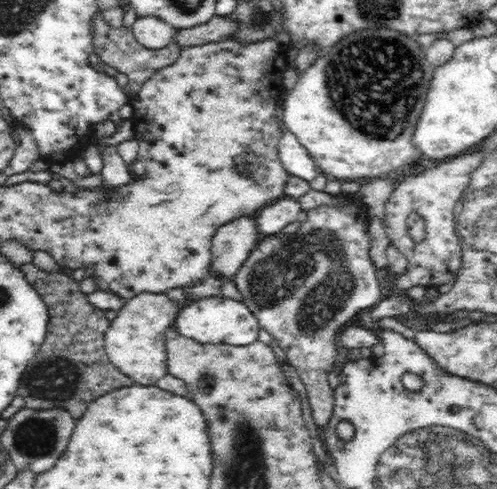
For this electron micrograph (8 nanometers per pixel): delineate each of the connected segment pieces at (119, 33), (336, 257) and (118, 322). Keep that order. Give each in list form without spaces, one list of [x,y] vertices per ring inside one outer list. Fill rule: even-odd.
[[[99,12],[96,15],[96,34],[93,41],[94,51],[96,51],[97,56],[102,62],[119,70],[122,74],[126,74],[132,95],[138,93],[142,83],[146,82],[152,74],[156,74],[157,70],[170,66],[170,64],[174,64],[174,62],[178,60],[182,48],[178,47],[176,43],[171,42],[164,46],[164,48],[156,50],[146,48],[134,39],[131,29],[110,27],[110,25],[106,24],[106,21],[102,19],[102,14],[103,12]]]
[[[350,198],[350,204],[344,208],[334,206],[318,206],[307,211],[307,220],[293,233],[277,233],[261,235],[256,248],[248,254],[248,258],[240,270],[230,278],[242,294],[242,303],[255,314],[259,329],[270,333],[276,344],[286,352],[286,363],[297,369],[299,378],[306,384],[308,402],[314,410],[314,422],[318,428],[325,428],[332,416],[334,406],[333,388],[324,376],[304,376],[304,374],[326,374],[337,367],[345,357],[338,348],[337,338],[344,320],[364,308],[374,307],[381,302],[385,293],[382,282],[378,282],[377,269],[370,264],[368,256],[368,224],[364,206]]]
[[[213,276],[212,278],[208,278],[204,284],[184,286],[182,289],[187,296],[187,300],[184,304],[170,300],[169,296],[165,293],[141,293],[132,299],[128,299],[128,304],[117,313],[116,318],[112,320],[110,327],[105,333],[105,337],[102,339],[103,348],[105,354],[108,356],[109,362],[139,385],[154,385],[168,373],[168,353],[166,345],[164,345],[164,339],[168,328],[176,322],[177,314],[184,310],[186,306],[192,306],[192,304],[198,302],[198,300],[220,294],[220,286],[222,286],[222,282],[225,281],[226,279],[224,278]]]

